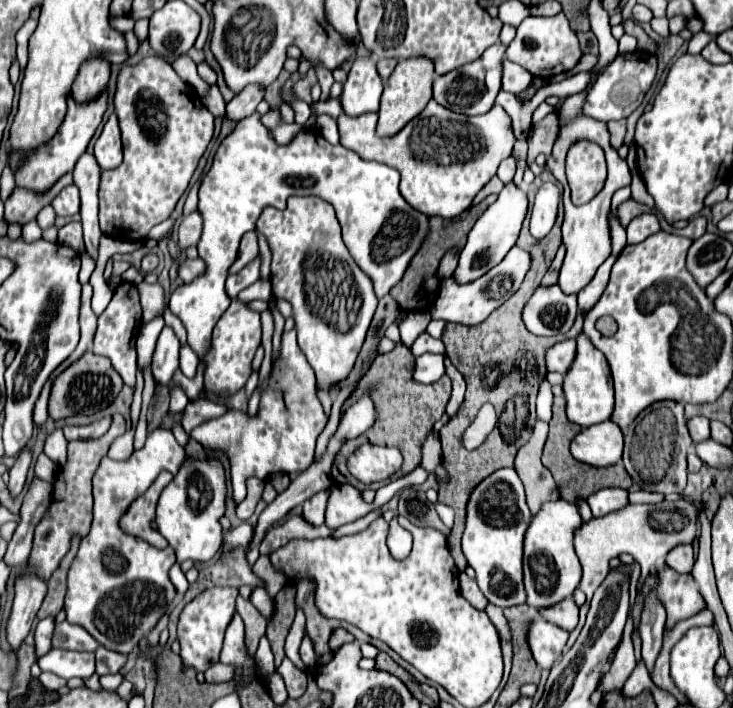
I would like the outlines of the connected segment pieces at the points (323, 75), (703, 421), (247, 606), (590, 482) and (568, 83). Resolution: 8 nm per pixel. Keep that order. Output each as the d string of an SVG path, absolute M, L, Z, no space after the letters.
M314 65L312 67L316 69L316 75L318 75L318 81L320 81L320 87L322 87L322 99L328 99L328 93L330 93L330 87L334 83L334 77L332 77L332 71L320 67L320 65Z
M694 417L688 421L688 429L690 429L690 435L694 439L694 443L698 441L708 441L708 429L710 429L710 419L706 417Z
M238 597L236 607L238 607L238 613L240 613L240 617L244 619L244 625L246 625L246 643L248 643L248 649L254 655L256 649L258 649L258 641L260 641L260 637L266 631L266 617L258 609L254 609L248 599Z
M552 386L552 392L554 393L553 415L552 421L550 421L548 437L544 445L542 463L552 473L554 481L558 485L558 491L560 491L560 499L576 505L578 499L588 499L592 493L596 493L596 491L600 491L604 487L612 487L612 485L616 485L616 487L630 487L632 485L630 483L632 477L628 477L628 473L626 473L622 463L620 465L612 465L608 469L598 469L598 467L580 463L580 461L576 461L572 457L572 453L570 453L570 441L582 431L582 427L572 423L572 421L568 421L568 417L566 417L566 400L562 387Z
M576 73L576 75L560 81L560 83L548 83L548 85L544 85L544 87L536 93L536 97L540 99L540 103L542 103L546 97L550 97L550 95L568 97L568 95L574 95L574 93L584 91L586 85L588 85L588 81L590 81L590 73Z

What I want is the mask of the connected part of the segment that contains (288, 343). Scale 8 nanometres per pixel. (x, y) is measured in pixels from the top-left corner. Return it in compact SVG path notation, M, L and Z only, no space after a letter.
M288 331L282 335L282 355L272 367L272 383L266 393L262 393L260 409L256 417L250 417L246 411L231 410L218 417L210 419L194 429L194 439L210 453L222 451L230 459L230 483L232 483L232 501L238 505L246 497L246 479L248 477L260 477L268 479L272 473L288 473L288 475L298 475L304 469L308 469L310 461L314 461L314 449L316 449L316 439L322 433L322 429L328 423L328 415L324 413L318 397L316 397L316 377L312 373L312 367L308 365L304 353L300 351L296 343L296 331Z

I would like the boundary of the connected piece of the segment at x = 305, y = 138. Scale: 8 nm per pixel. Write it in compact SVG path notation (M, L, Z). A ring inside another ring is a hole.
M256 111L242 119L220 143L214 163L198 191L198 211L204 217L198 253L208 269L206 275L194 279L190 285L174 289L168 299L172 313L182 319L188 331L188 345L198 359L204 359L204 353L208 353L212 329L230 305L230 297L224 291L228 265L236 259L242 235L256 227L266 207L284 209L290 195L316 195L326 199L336 209L350 255L372 279L378 297L388 295L400 283L400 277L404 277L412 257L430 233L430 217L412 209L400 195L400 173L396 169L378 161L364 161L356 151L342 145L330 145L318 131L300 133L286 147L276 145L260 117Z

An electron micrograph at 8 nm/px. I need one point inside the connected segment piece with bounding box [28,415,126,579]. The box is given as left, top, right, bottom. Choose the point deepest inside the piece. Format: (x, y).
(71, 511)

